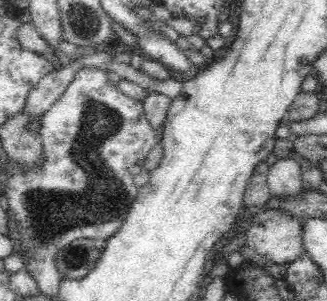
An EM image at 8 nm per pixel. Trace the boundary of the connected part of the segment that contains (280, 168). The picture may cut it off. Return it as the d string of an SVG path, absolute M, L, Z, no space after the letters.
M291 157L278 159L270 166L267 184L271 195L294 197L300 189L303 189L301 170L297 159Z

